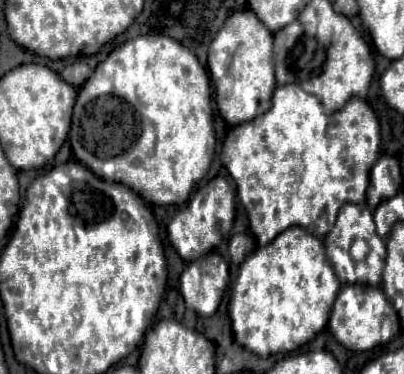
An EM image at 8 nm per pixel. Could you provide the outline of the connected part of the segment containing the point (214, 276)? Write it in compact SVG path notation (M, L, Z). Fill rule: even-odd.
M207 254L191 262L181 274L185 306L201 316L211 316L227 288L229 266L219 254Z

